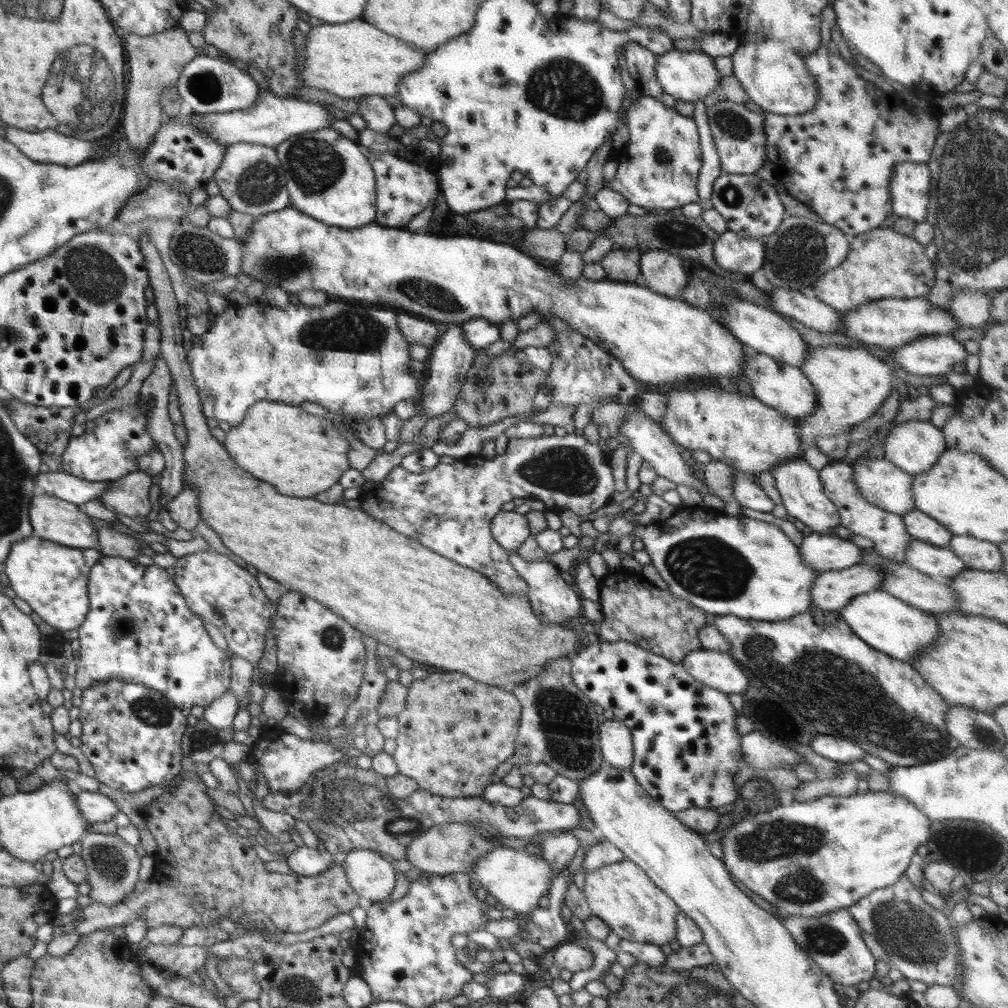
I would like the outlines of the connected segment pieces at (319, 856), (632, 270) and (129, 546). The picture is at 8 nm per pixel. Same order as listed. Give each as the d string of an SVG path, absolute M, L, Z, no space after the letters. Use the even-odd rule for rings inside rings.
M306 845L298 847L288 855L281 855L293 873L302 876L316 876L334 866L334 856L331 852L320 852L317 848Z
M638 249L612 250L599 263L603 266L607 280L635 283L640 276L640 261L644 252Z
M90 518L94 522L95 529L98 530L98 549L103 556L122 557L134 560L141 554L139 551L140 545L146 544L146 542L138 541L138 539L134 539L130 535L112 529L110 524L100 518Z

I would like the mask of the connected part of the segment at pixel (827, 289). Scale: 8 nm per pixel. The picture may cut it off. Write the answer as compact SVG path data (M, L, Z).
M882 225L855 235L850 239L849 247L846 258L813 286L816 298L837 311L854 310L861 304L890 297L924 297L930 290L935 290L934 262L926 257L924 245L912 236Z

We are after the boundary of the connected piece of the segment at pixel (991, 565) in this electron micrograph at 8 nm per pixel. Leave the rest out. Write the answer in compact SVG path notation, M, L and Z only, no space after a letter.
M953 535L948 547L970 569L979 571L1001 570L1003 560L997 543L970 536Z

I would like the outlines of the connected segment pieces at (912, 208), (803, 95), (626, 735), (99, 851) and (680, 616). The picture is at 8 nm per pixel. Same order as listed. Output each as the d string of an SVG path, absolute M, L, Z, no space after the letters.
M902 162L894 168L894 174L890 178L890 194L892 194L892 213L898 217L912 218L916 222L922 222L926 218L930 198L931 173L926 163Z
M767 38L762 42L740 43L731 59L732 74L748 94L749 100L753 100L762 110L789 115L802 114L814 108L819 97L819 85L805 67L803 57L785 42Z
M608 719L600 725L599 741L603 762L631 772L634 758L633 736L622 721Z
M86 832L85 836L81 838L80 844L82 845L82 852L79 855L84 859L86 865L86 881L90 884L88 896L92 899L92 903L114 907L120 901L124 901L139 881L141 858L136 853L135 847L116 834L94 832Z
M622 567L611 569L599 579L599 589L604 619L597 624L597 633L602 640L625 641L674 663L681 663L690 652L702 649L698 632L711 618L706 618L702 609L687 600L676 598L668 589L662 590L646 581L642 572Z

